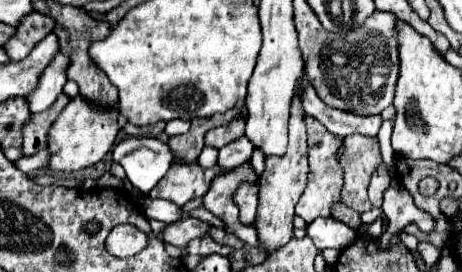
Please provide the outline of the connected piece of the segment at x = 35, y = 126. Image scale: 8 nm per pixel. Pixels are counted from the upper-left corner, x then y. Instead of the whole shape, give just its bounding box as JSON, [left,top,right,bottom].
[22,110,62,156]

